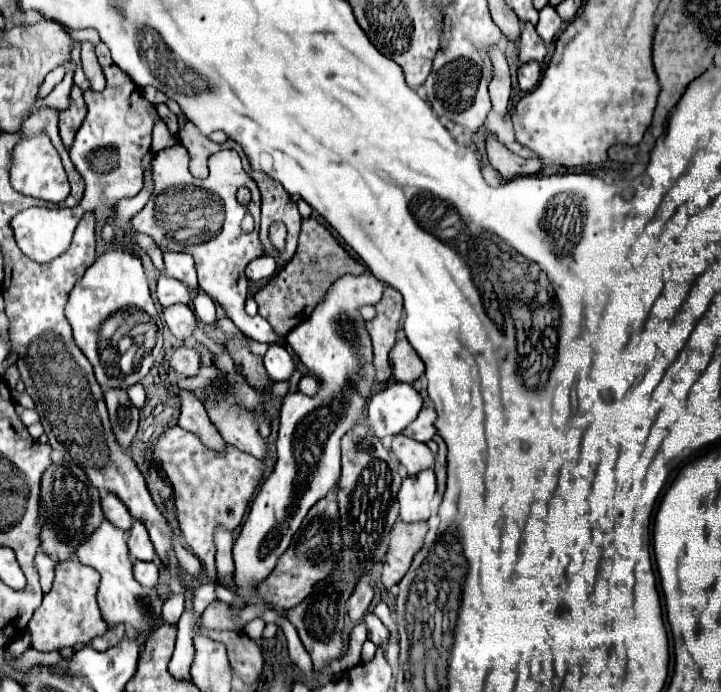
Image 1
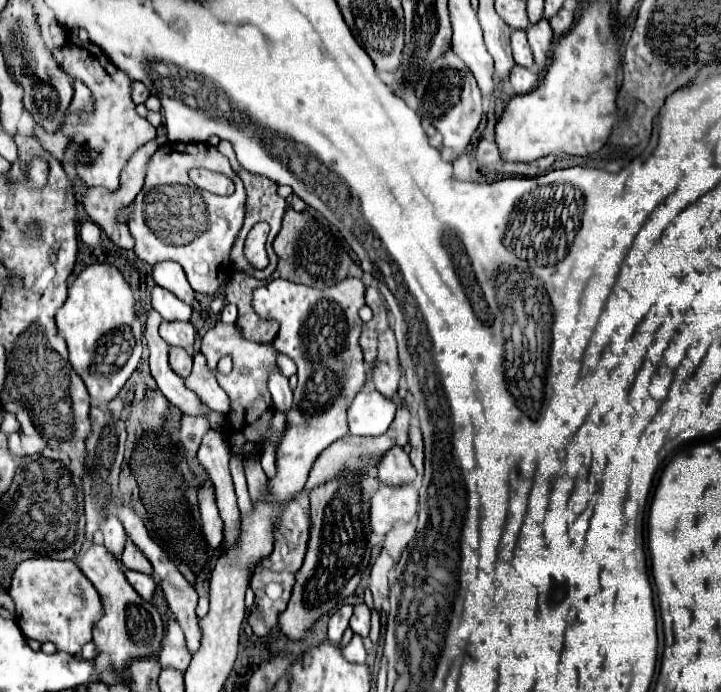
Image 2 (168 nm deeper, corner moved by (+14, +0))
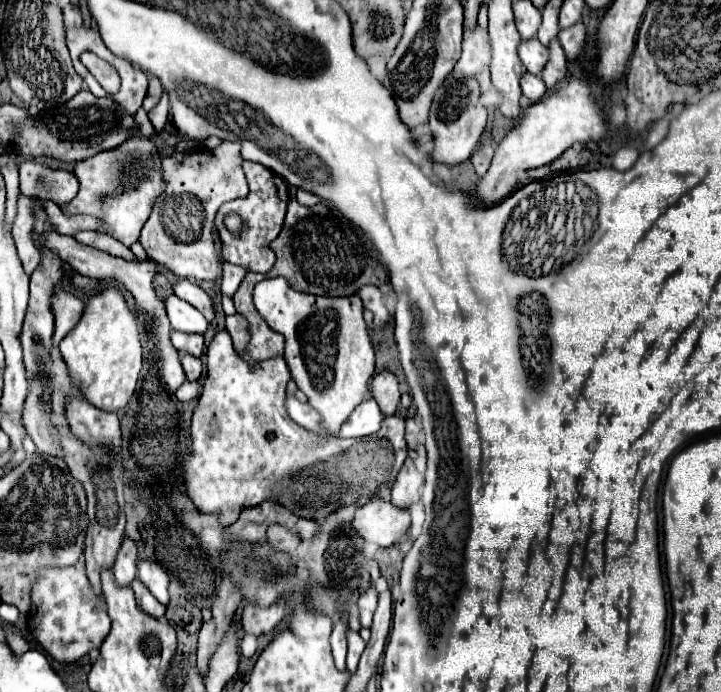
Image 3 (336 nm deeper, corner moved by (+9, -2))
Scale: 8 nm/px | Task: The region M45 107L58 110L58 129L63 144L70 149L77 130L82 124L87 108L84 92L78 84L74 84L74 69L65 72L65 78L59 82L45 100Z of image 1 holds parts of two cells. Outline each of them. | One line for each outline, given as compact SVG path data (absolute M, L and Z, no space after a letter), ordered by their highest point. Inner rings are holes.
M73 68L69 72L65 72L65 78L56 85L45 100L41 99L41 102L45 104L45 107L51 106L51 109L57 109L58 111L67 109L72 84L74 84Z
M72 84L67 109L58 111L58 129L63 144L70 149L77 130L80 128L87 108L84 102L84 92L78 84Z

